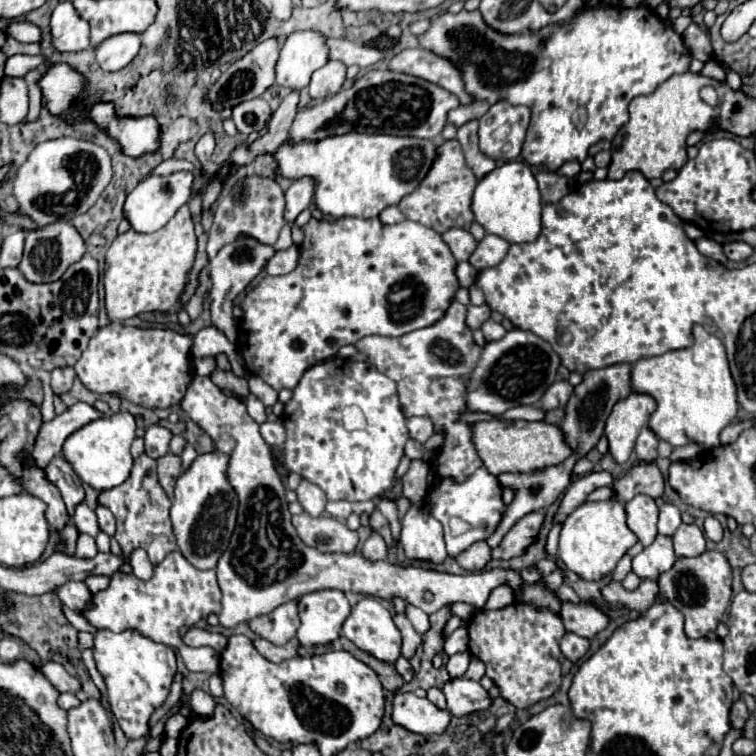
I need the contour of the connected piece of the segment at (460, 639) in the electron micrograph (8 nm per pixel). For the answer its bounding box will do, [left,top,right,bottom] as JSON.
[445,620,469,656]

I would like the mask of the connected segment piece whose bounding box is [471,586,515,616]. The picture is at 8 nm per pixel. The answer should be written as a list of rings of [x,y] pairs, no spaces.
[[[497,586],[497,588],[491,592],[487,604],[485,604],[483,608],[473,608],[473,614],[471,614],[471,616],[479,614],[479,612],[483,612],[483,610],[499,610],[499,608],[505,608],[505,606],[509,606],[509,604],[513,604],[513,602],[515,602],[513,590],[511,590],[509,586]]]

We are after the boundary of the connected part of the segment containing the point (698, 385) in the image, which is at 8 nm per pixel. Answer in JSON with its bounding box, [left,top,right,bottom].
[631,326,739,450]

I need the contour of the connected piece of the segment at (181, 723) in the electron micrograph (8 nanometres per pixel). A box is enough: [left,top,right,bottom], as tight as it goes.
[165,714,187,738]

